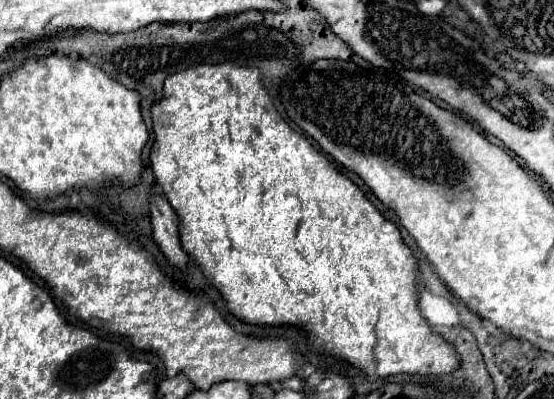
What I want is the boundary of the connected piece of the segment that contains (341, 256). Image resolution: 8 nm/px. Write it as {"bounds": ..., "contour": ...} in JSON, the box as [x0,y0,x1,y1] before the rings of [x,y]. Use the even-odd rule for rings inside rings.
{"bounds":[150,63,458,379],"contour":[[[236,63],[198,65],[170,75],[170,79],[166,79],[162,87],[162,99],[152,105],[152,131],[154,145],[150,149],[150,165],[156,183],[162,187],[162,193],[180,219],[178,231],[182,247],[196,259],[204,275],[222,293],[230,313],[252,325],[302,325],[308,331],[316,351],[326,351],[330,355],[342,357],[343,362],[362,369],[370,379],[397,374],[423,374],[432,377],[438,373],[450,373],[458,367],[458,357],[452,345],[430,331],[428,321],[418,309],[416,259],[412,257],[408,245],[402,241],[398,227],[384,219],[382,213],[378,213],[378,209],[364,197],[364,193],[346,175],[342,175],[328,157],[318,153],[306,137],[290,129],[290,125],[276,111],[256,67],[240,67]]]}

